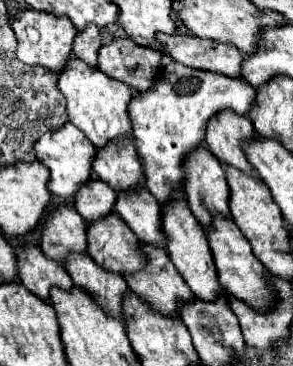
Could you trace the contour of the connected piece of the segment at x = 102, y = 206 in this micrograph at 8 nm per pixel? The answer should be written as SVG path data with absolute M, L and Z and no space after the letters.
M90 180L86 186L82 186L74 198L74 206L86 222L94 222L100 218L106 218L108 214L114 212L114 202L116 202L116 192L104 184L102 180Z

